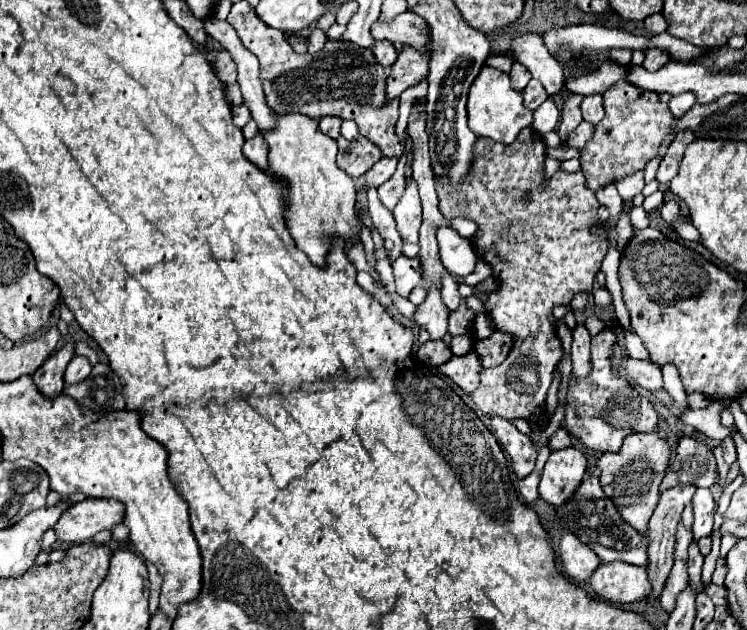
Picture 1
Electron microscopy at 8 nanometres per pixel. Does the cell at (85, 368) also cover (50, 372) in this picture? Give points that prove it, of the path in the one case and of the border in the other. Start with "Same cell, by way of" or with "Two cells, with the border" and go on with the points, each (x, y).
Two cells, with the border (66, 386), (64, 382), (65, 369), (67, 368), (69, 361), (71, 361), (71, 359), (73, 359), (74, 356)

